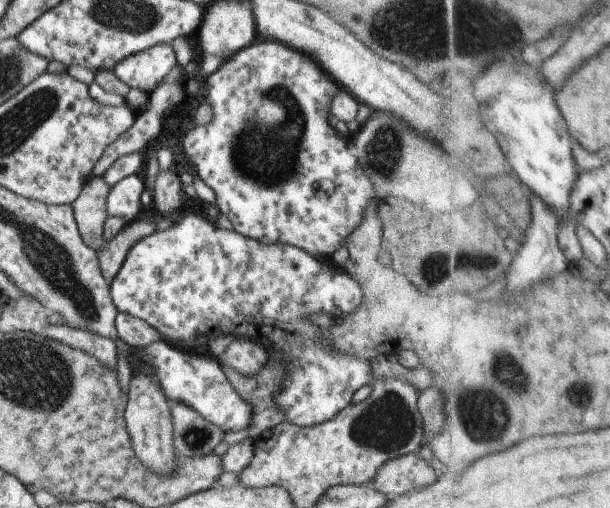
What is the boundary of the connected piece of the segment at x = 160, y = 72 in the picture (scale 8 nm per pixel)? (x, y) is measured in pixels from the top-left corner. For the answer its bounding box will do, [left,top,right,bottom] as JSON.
[113,43,176,95]

